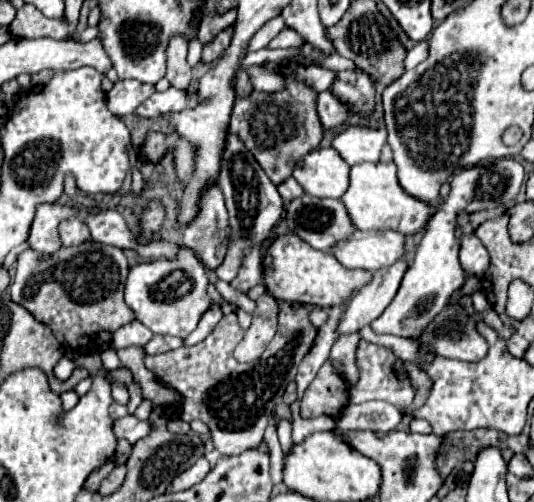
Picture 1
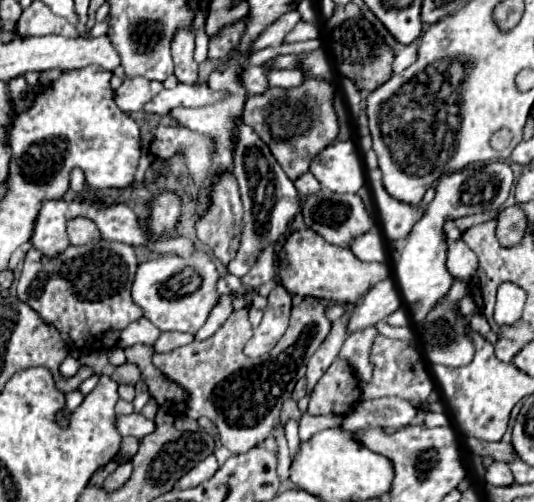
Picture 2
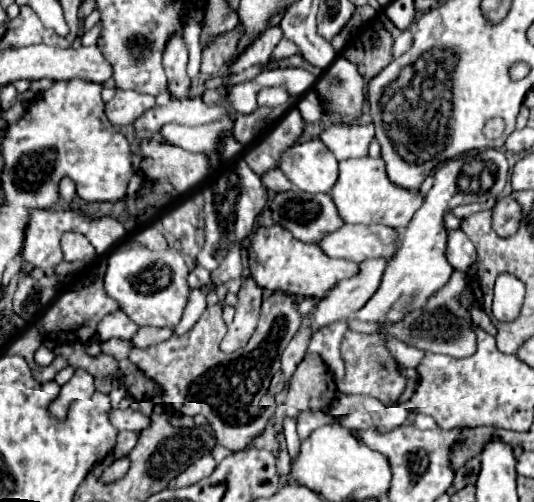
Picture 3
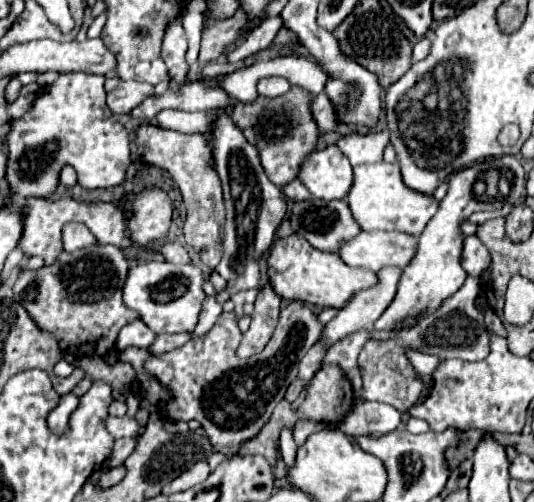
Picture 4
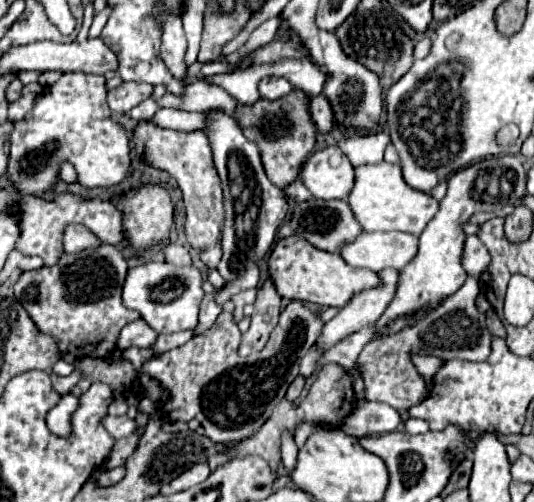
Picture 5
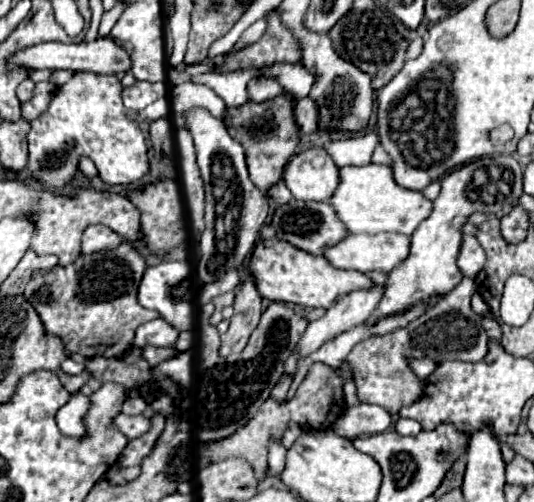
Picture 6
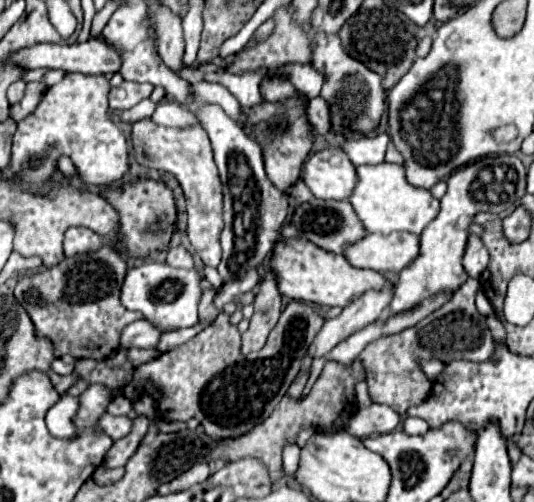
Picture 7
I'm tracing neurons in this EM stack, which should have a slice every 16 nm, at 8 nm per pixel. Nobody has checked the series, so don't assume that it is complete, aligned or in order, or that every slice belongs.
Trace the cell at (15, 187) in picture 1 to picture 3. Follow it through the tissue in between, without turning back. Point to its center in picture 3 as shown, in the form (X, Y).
(64, 134)

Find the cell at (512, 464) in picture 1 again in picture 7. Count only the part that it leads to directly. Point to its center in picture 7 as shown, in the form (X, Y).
(528, 473)

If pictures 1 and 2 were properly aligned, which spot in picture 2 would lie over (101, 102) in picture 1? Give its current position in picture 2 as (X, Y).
(109, 99)

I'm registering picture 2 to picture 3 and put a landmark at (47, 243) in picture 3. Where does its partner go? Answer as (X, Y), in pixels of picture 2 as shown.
(55, 231)

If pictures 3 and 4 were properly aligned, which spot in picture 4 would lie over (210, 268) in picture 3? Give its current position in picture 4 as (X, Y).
(228, 278)

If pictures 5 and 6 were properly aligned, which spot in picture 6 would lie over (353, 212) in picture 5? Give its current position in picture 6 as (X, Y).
(335, 213)

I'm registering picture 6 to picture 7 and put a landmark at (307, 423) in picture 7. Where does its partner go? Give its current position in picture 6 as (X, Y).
(294, 424)

